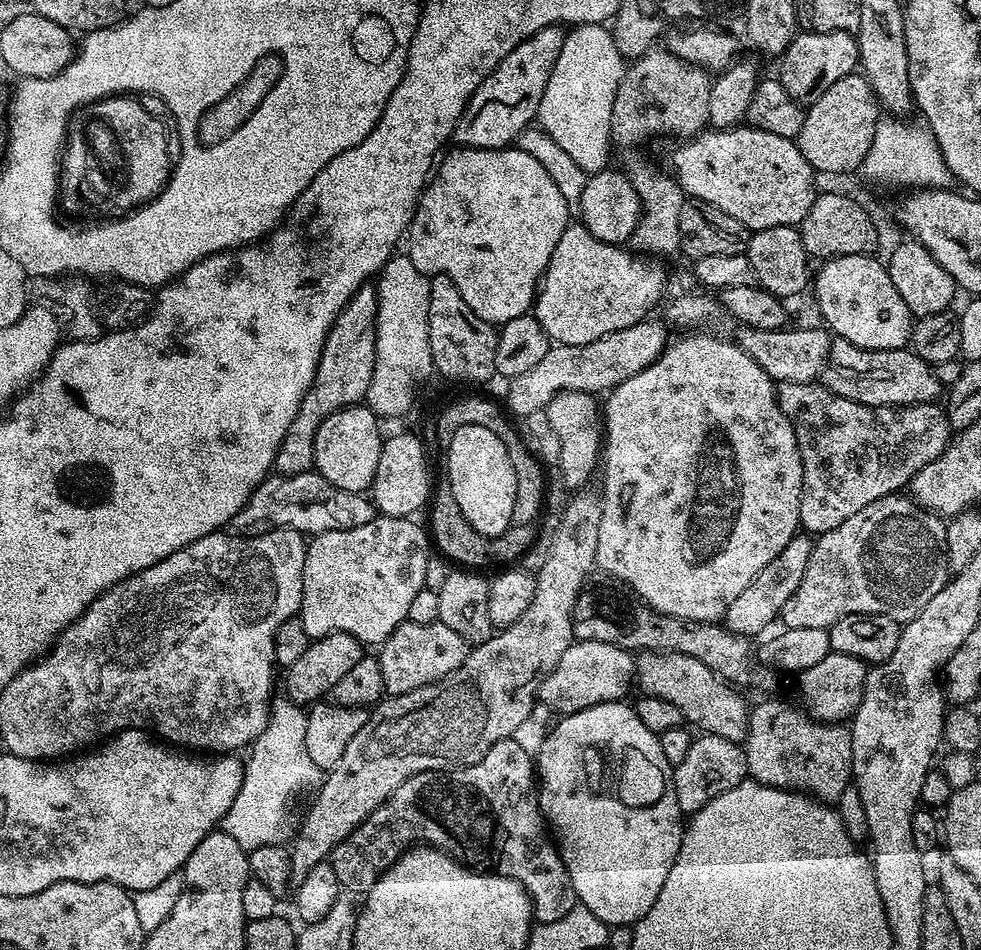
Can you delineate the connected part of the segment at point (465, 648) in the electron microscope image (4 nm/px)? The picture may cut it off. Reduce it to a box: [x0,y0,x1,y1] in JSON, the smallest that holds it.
[378,620,469,696]

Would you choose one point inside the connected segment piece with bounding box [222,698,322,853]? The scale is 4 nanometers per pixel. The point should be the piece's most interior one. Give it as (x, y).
(278, 766)

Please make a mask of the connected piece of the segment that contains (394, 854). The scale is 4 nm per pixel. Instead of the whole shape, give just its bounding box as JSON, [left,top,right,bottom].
[330,738,578,923]

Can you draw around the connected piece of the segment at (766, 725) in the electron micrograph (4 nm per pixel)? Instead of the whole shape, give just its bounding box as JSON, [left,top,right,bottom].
[742,700,852,802]

